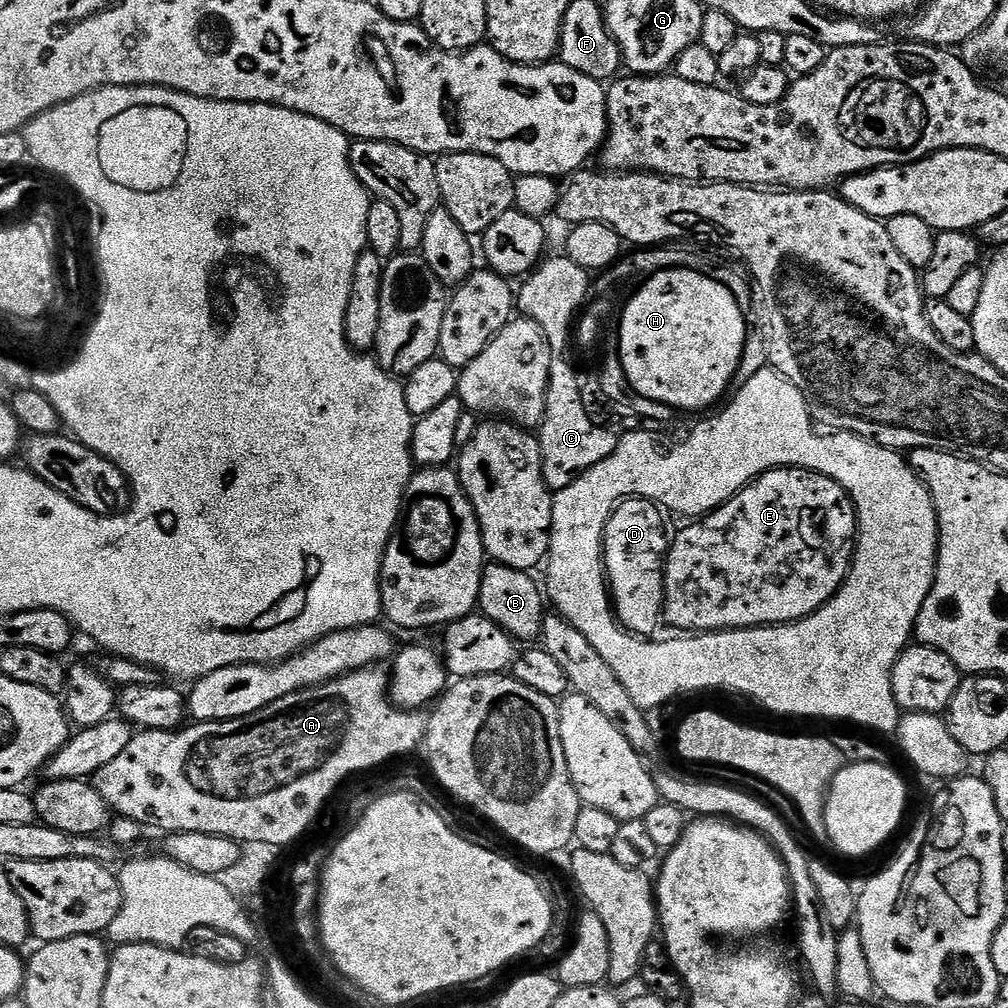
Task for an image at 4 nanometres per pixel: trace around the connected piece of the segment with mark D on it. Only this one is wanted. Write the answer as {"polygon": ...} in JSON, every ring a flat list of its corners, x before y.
{"polygon":[[628,497,617,505,607,520,604,540,601,544,604,553,605,575,608,577,608,590,612,601,612,610,620,625,634,636,652,638,662,628,664,614,664,571,667,550,670,546,662,522,661,509,651,500,640,497]]}

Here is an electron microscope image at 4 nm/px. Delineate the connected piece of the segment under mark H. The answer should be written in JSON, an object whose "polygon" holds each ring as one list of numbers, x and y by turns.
{"polygon":[[670,268,649,275,625,306,624,317,620,320,618,355,629,385,639,396,669,404,673,410,681,408,684,412,719,405,725,399,724,391,733,387,732,379,740,368,744,343,748,340,745,309,734,302,726,285,701,272,691,268]]}

